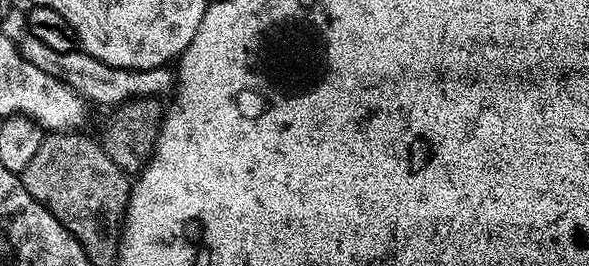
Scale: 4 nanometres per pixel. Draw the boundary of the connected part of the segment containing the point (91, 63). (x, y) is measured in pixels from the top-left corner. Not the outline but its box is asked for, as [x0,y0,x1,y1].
[17,35,176,107]

